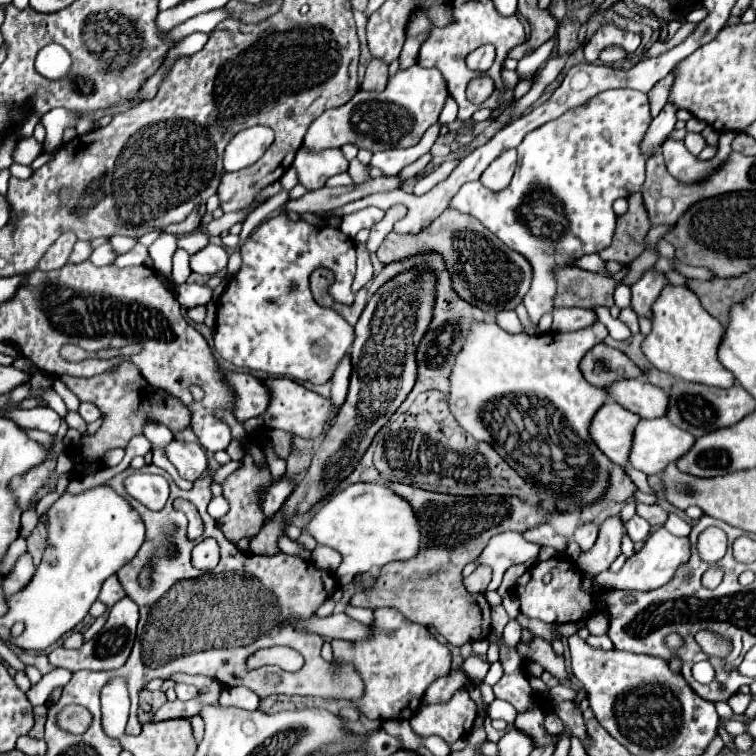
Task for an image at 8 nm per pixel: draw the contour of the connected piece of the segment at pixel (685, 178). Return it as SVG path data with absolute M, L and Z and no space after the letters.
M721 136L719 140L719 152L711 160L699 160L693 156L681 140L667 140L661 148L665 156L665 166L673 178L677 178L683 184L699 184L707 180L707 176L713 176L729 158L729 140Z

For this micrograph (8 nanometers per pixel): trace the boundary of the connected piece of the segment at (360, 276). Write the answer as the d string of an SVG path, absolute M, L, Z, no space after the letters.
M357 242L355 244L356 250L356 272L355 280L353 280L353 292L361 290L371 278L373 278L373 266L371 266L371 260L369 260L369 250L365 244Z

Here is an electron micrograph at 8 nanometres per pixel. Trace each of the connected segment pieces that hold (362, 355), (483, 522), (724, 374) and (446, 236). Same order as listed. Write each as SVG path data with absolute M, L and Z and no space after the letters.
M411 268L405 272L399 272L395 278L391 278L389 282L385 282L367 302L357 326L355 326L355 342L351 346L351 380L349 380L349 392L347 398L343 402L343 406L339 408L339 414L335 418L335 424L331 426L331 430L327 432L327 436L323 440L317 442L315 454L313 454L313 462L309 466L309 470L305 472L305 476L299 480L299 484L295 486L295 490L291 492L291 496L287 498L287 502L283 504L283 508L271 516L265 518L261 530L251 538L249 542L249 550L253 554L279 554L279 538L285 536L283 528L289 522L291 516L295 514L305 514L309 512L317 502L321 502L323 498L331 496L335 492L335 488L353 472L353 468L357 466L357 462L361 460L361 456L365 454L365 450L369 448L369 444L373 442L375 434L387 424L387 420L393 416L393 412L403 404L403 400L409 396L409 392L415 386L417 380L417 348L423 340L423 336L429 330L429 324L433 320L433 308L435 308L435 272L429 268Z
M391 484L391 488L409 500L423 524L423 548L415 560L391 562L381 568L377 584L371 590L357 592L351 598L353 606L361 608L397 608L407 620L413 620L423 626L435 626L441 636L447 638L453 646L463 646L485 638L491 630L491 612L489 602L483 594L471 594L463 586L461 570L465 564L475 560L479 552L487 546L489 538L495 534L513 530L525 532L527 528L537 526L549 518L549 512L543 512L535 506L521 502L515 496L451 496L439 492L427 492L407 484Z
M669 284L653 304L653 330L643 340L643 354L661 372L683 382L695 382L717 388L731 388L735 376L721 366L717 350L725 338L725 326L719 324L699 302L697 294L683 286Z
M445 210L419 234L389 232L379 246L377 256L383 264L389 264L415 252L441 252L453 274L455 292L469 304L491 314L499 310L513 310L523 300L531 284L531 266L527 266L527 260L517 252L507 250L507 246L479 220L457 210Z

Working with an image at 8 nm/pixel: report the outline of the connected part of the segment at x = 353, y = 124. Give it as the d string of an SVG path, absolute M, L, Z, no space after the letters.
M419 64L399 70L383 92L365 92L349 100L347 106L325 110L307 130L307 148L341 148L343 144L357 144L371 152L389 148L409 148L415 146L425 130L437 124L439 114L449 98L447 82L437 68L423 68Z

